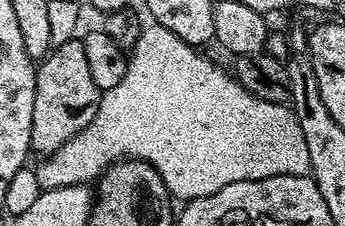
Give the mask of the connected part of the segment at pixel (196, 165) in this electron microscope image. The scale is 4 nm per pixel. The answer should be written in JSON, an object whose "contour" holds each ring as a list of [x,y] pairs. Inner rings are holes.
{"contour":[[[155,22],[142,26],[139,41],[135,41],[132,51],[128,52],[129,64],[123,73],[123,81],[119,81],[119,85],[115,85],[115,89],[107,89],[102,94],[91,129],[80,131],[78,135],[71,137],[71,141],[67,141],[56,151],[44,156],[40,160],[41,164],[36,164],[35,170],[41,188],[50,191],[51,189],[92,184],[110,164],[116,163],[119,159],[128,158],[142,159],[143,162],[151,164],[159,173],[159,177],[163,177],[170,196],[177,201],[211,197],[215,193],[219,193],[219,189],[223,189],[223,185],[231,185],[235,181],[266,179],[276,175],[309,175],[311,156],[307,153],[307,141],[303,137],[303,129],[299,129],[299,121],[295,117],[292,106],[283,103],[268,103],[265,99],[255,97],[243,84],[238,83],[228,70],[223,71],[219,64],[212,63],[207,56],[201,54],[205,53],[184,43],[179,37],[175,37],[175,33],[171,33],[171,29],[163,29]]]}

